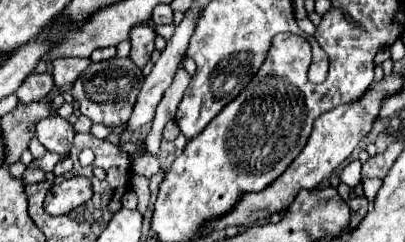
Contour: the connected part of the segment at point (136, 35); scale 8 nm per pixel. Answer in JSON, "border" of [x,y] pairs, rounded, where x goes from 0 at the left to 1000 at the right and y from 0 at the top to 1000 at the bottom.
{"border":[[[333,107],[319,140],[323,157],[323,223],[319,240],[353,281],[368,256],[373,215],[383,207],[383,124],[368,107]]]}

